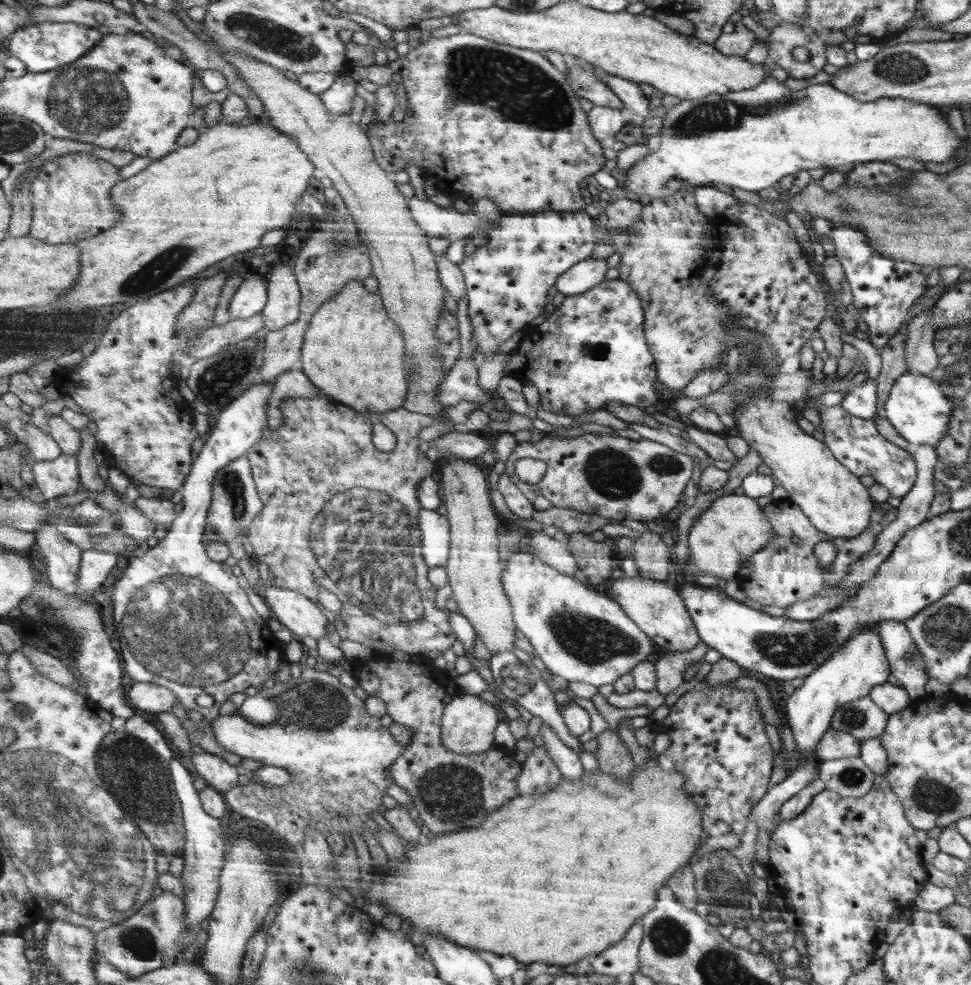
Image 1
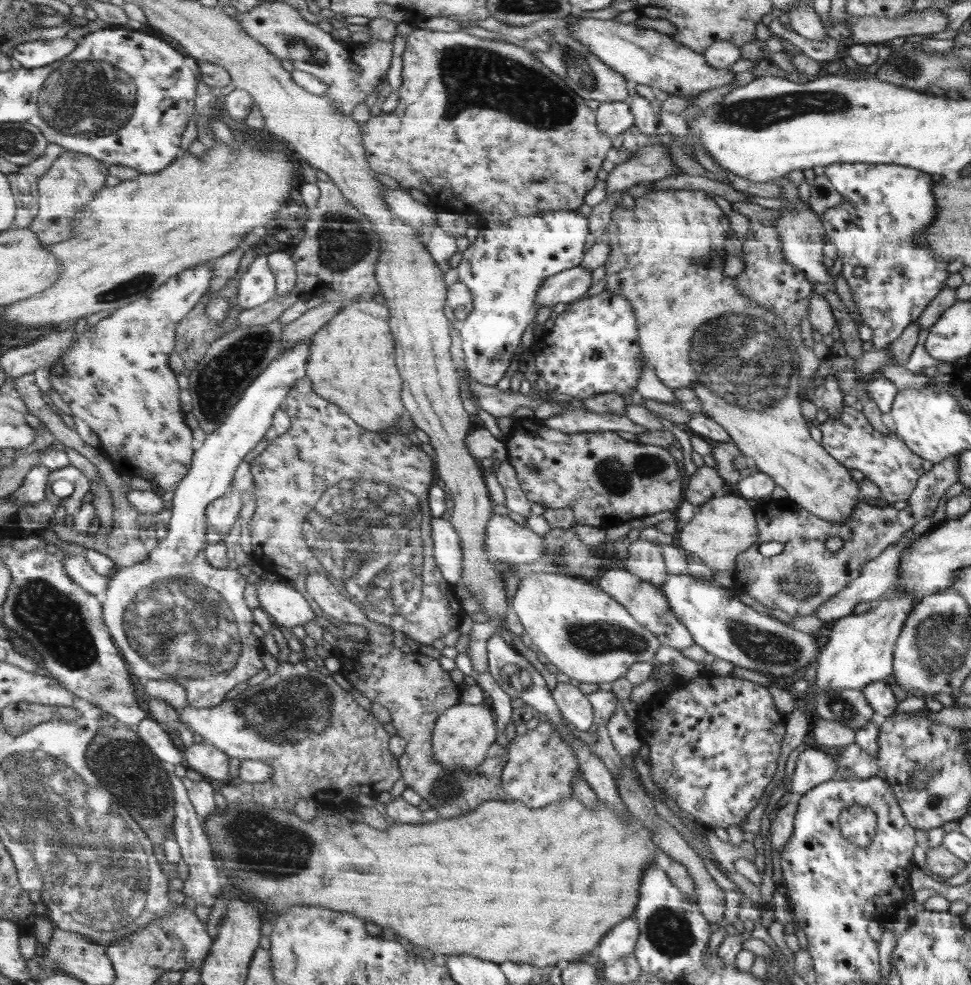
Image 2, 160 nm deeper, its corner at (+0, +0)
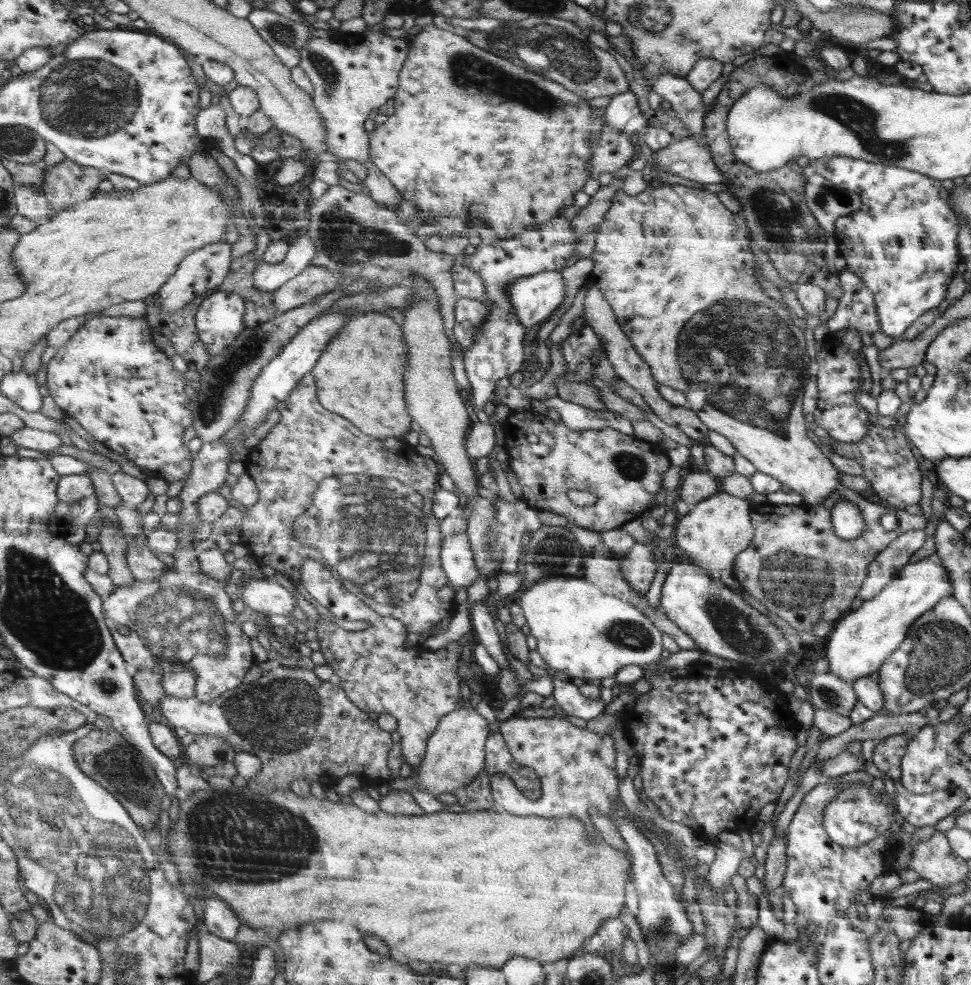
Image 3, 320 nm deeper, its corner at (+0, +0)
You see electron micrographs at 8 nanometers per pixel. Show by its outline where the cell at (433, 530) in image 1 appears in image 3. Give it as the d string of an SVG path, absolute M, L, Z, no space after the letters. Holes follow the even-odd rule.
M466 533L444 537L441 544L441 565L448 580L458 589L470 586L479 576L473 559L472 544Z

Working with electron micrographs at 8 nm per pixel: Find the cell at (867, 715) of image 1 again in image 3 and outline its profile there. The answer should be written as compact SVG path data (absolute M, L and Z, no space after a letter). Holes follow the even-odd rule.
M829 672L815 674L807 693L816 709L833 710L847 717L858 702L854 688Z

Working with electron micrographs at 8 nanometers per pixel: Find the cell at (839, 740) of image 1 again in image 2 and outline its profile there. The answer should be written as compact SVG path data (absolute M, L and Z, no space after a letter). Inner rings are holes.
M816 718L812 730L817 748L826 748L826 752L833 748L842 748L855 743L855 730L839 722Z

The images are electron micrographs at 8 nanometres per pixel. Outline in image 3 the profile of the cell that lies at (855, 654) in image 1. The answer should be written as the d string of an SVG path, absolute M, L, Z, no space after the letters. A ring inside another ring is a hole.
M935 555L908 563L874 598L834 624L834 630L825 639L828 672L846 682L878 672L900 648L913 623L934 609L943 598L951 596L953 584L949 571Z

